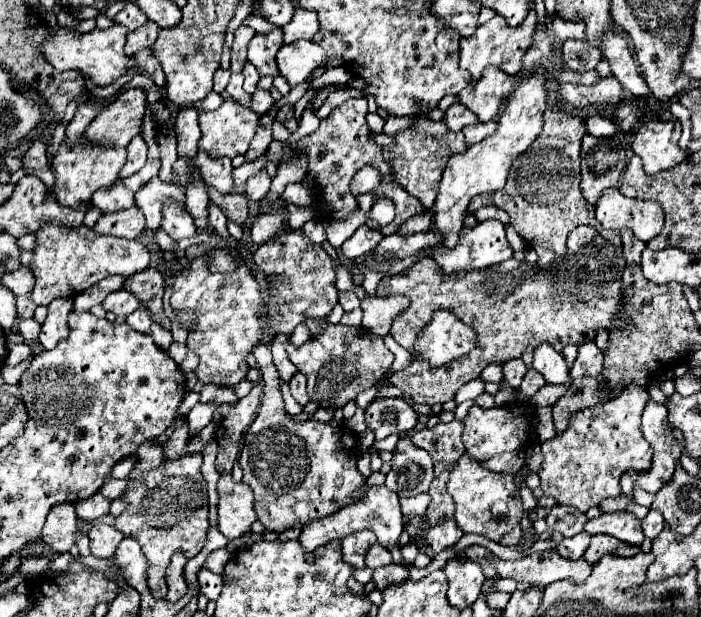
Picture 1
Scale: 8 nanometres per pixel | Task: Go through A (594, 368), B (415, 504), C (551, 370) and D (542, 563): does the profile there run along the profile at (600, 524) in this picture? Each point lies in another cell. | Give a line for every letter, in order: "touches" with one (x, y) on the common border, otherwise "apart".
A: apart
B: apart
C: apart
D: apart

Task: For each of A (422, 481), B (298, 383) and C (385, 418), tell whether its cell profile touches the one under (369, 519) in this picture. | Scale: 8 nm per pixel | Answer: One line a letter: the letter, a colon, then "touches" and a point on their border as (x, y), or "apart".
A: touches (392, 490)
B: apart
C: apart

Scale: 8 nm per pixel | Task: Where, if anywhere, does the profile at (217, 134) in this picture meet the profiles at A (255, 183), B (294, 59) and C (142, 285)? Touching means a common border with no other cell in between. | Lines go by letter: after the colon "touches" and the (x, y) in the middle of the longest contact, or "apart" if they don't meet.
A: apart
B: apart
C: apart

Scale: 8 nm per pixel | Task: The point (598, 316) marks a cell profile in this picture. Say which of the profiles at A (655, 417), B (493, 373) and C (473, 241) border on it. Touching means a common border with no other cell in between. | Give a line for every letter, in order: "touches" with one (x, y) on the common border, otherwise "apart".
A: apart
B: touches (489, 364)
C: touches (467, 272)

